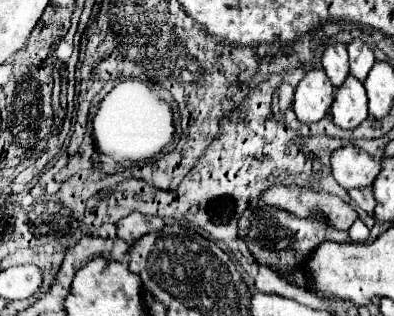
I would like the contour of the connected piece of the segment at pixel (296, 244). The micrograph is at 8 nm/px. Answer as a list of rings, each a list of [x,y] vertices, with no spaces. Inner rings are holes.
[[[258,206],[256,210],[246,210],[238,222],[238,234],[258,264],[270,266],[284,278],[290,276],[290,282],[298,286],[306,284],[304,270],[300,270],[300,266],[304,266],[304,258],[308,258],[308,254],[312,254],[312,250],[316,250],[320,242],[350,242],[348,232],[340,232],[330,226],[328,218],[324,218],[324,214],[320,214],[318,210],[314,216],[298,218],[296,214],[272,206]]]

